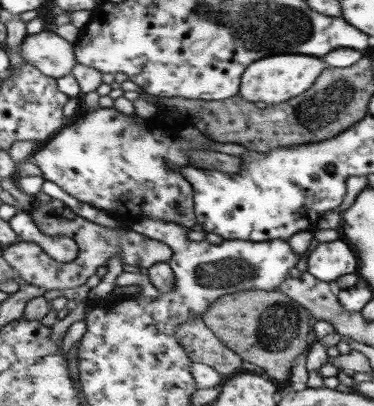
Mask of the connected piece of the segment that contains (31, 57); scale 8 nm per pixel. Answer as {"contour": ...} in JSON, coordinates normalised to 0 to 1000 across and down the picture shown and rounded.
{"contour":[[[131,74],[75,86],[53,128],[72,155],[152,197],[190,182],[209,155],[201,106]]]}

